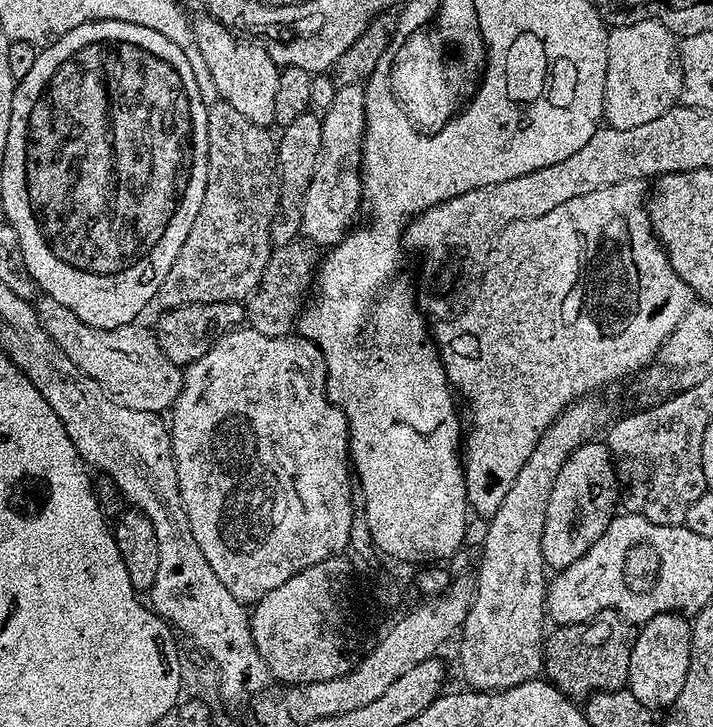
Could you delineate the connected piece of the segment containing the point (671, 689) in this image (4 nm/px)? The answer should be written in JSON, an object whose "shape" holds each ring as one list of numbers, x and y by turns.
{"shape":[[663,612,650,618,636,632,634,650,630,654,630,674,627,689,647,708,667,709,678,698,686,682,686,670,690,670,690,646,692,625,683,615]]}

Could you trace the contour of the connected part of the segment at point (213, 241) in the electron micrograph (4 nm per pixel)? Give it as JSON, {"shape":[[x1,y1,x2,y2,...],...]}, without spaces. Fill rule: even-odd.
{"shape":[[217,99,216,103,208,105,208,177,206,178,206,190,202,198,202,206,195,209,196,217,194,226,190,226,190,234,186,234,186,242,182,242,182,250,178,250,178,258,170,266,166,278,162,282,160,291,154,294,151,307,157,313,169,312,183,304,231,304,233,302,247,301,252,291,258,286,262,278,262,270,266,270,266,262,272,257,272,239,270,238,270,226,272,219,278,210,278,194,280,193,280,179,276,169,276,145,274,136,268,133,269,129,262,124,250,122,239,110,234,110,225,100]]}

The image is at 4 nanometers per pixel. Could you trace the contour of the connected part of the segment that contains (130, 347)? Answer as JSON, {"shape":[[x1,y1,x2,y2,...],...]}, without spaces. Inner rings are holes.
{"shape":[[41,295,35,301,36,317,50,334,50,338,94,383,99,384,116,403,130,410,164,414,176,403,184,385,181,365,170,362,162,354,151,327,143,328,140,322,123,324,117,328,92,328,52,296],[40,300,40,301,39,301]]}

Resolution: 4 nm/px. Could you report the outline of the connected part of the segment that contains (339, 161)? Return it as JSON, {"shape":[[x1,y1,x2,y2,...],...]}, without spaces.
{"shape":[[343,84,336,89,334,100,322,112,322,146,318,162,314,162,314,178,302,202,300,236,320,250,337,244,353,227,352,219,362,208,360,183,360,151,364,145,364,85]]}

